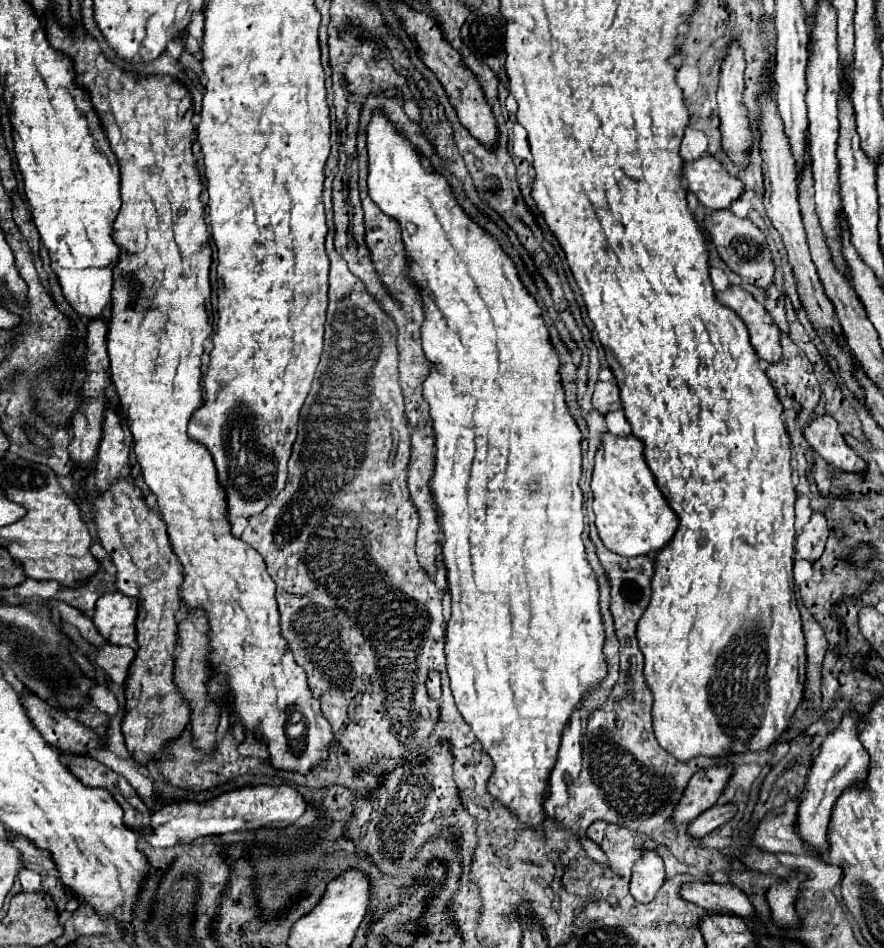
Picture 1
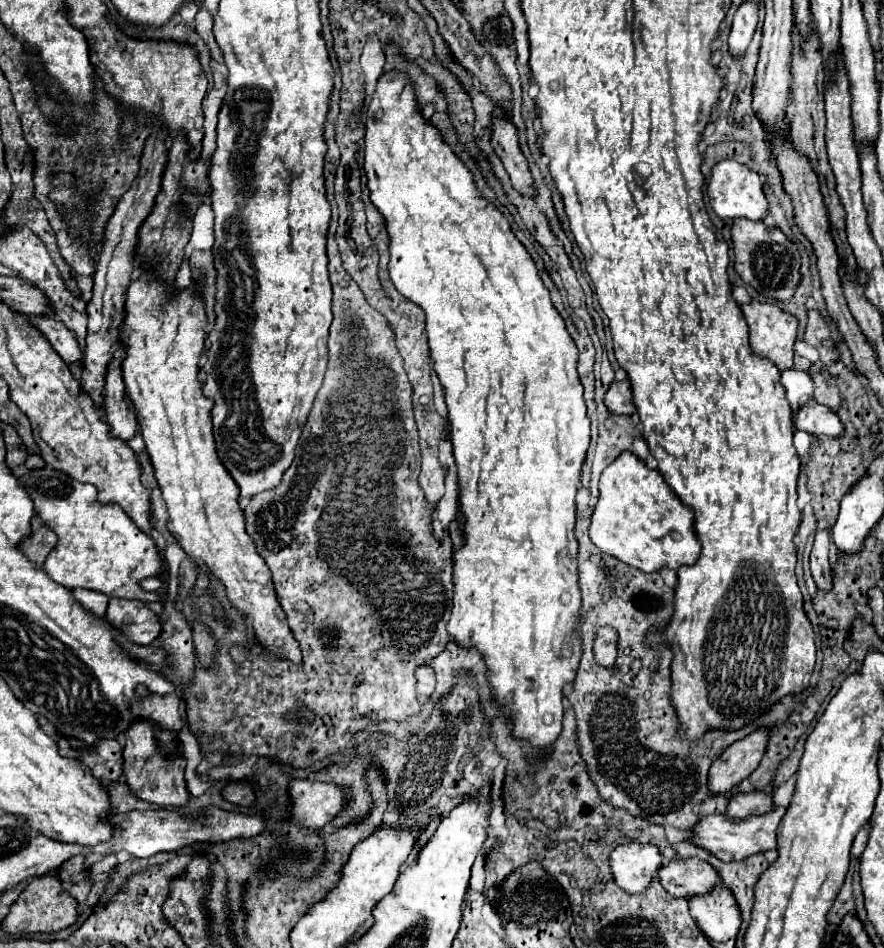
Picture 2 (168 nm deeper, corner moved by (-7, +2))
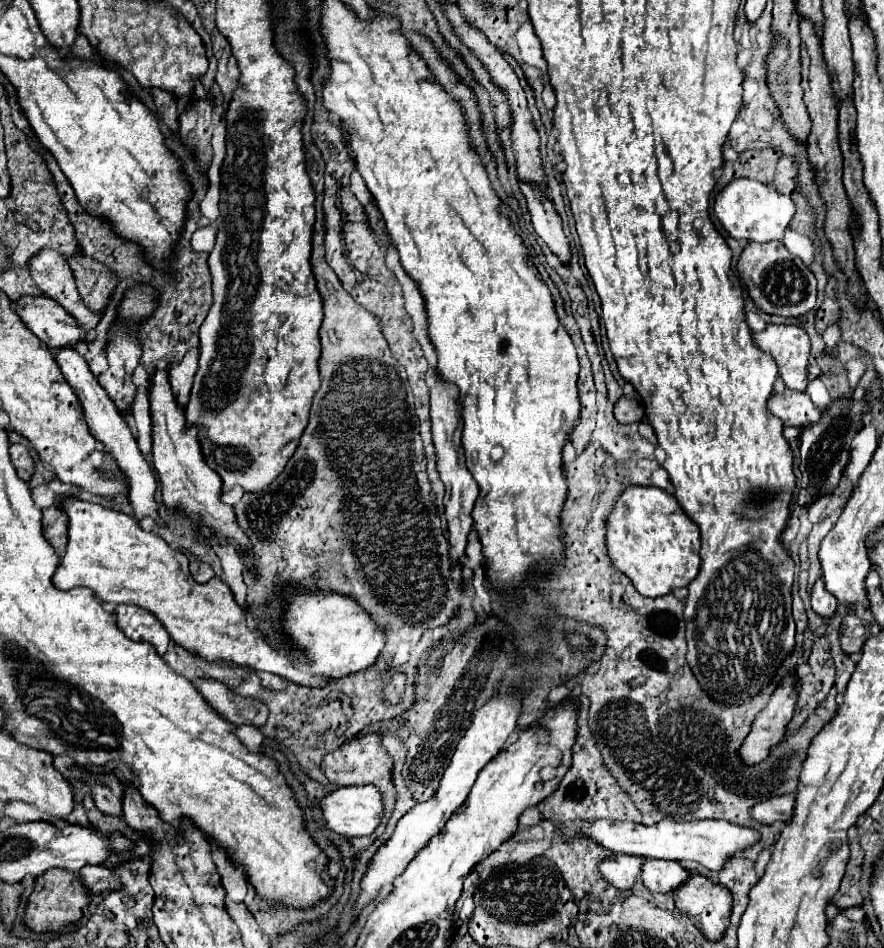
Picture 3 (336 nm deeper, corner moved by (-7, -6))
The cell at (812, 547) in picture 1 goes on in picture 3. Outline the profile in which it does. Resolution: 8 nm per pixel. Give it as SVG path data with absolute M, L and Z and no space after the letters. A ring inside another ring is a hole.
M818 579L816 585L814 585L814 591L812 591L812 609L814 609L824 621L832 619L832 617L836 615L836 609L838 609L836 597L826 591L822 579Z

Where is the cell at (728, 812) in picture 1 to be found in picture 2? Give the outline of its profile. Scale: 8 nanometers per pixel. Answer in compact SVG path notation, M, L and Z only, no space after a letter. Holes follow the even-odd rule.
M752 791L752 793L736 793L728 801L728 809L724 815L732 817L750 817L750 815L762 815L772 809L772 795L764 791Z

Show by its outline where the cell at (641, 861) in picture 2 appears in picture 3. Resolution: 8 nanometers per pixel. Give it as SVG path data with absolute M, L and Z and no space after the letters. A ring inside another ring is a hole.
M610 855L598 863L602 877L620 891L628 891L640 875L644 859L636 855Z

